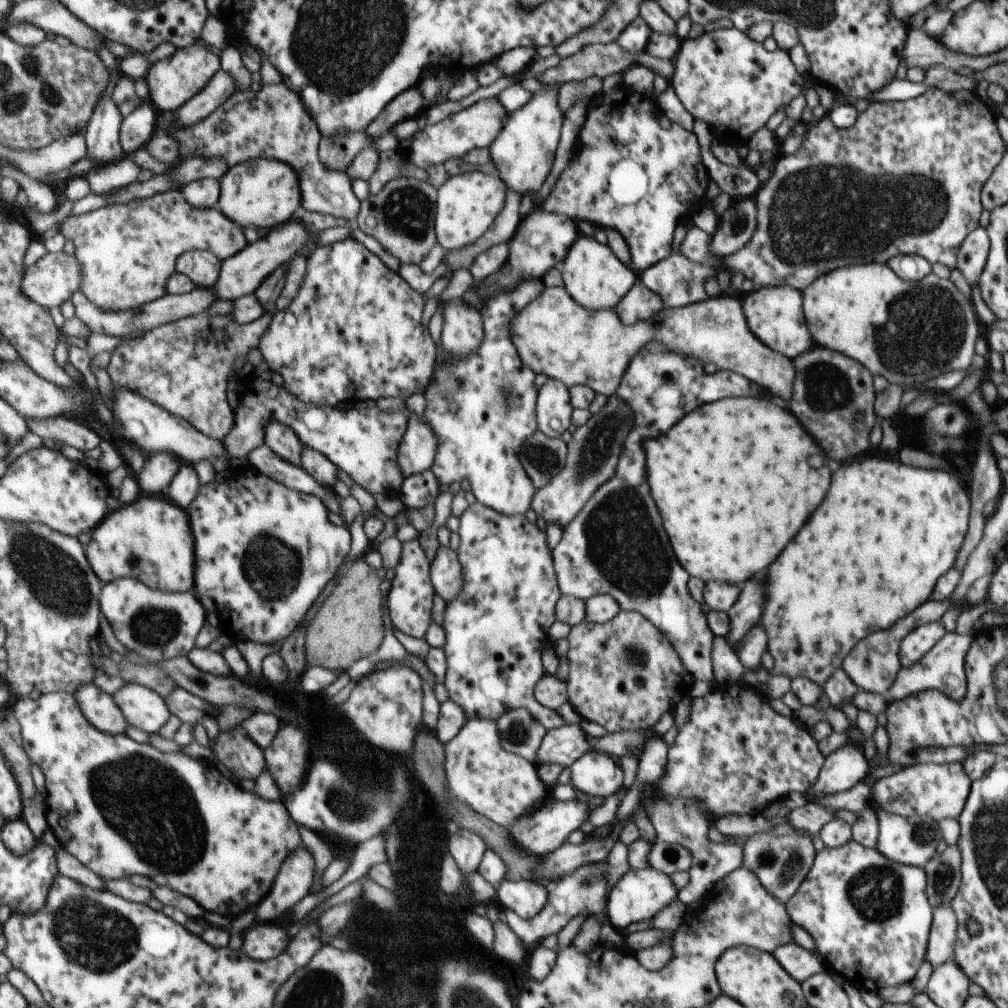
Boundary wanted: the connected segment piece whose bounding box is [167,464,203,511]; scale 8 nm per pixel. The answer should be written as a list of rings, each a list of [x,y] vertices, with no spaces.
[[[184,464],[180,474],[176,476],[176,480],[172,482],[172,486],[168,490],[170,494],[167,495],[180,508],[188,511],[192,503],[198,498],[202,485],[197,468]]]

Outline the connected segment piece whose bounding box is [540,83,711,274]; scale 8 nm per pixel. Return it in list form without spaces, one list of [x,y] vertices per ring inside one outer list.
[[[624,83],[613,87],[609,92],[597,93],[590,100],[587,111],[587,119],[581,127],[578,134],[578,146],[576,147],[573,158],[568,162],[565,169],[561,172],[556,183],[554,184],[550,194],[546,197],[540,208],[552,213],[559,213],[562,216],[571,217],[574,220],[580,219],[590,221],[593,225],[602,229],[617,230],[620,236],[624,238],[630,250],[630,268],[639,274],[646,268],[658,264],[661,260],[667,259],[672,255],[672,240],[674,240],[674,231],[678,223],[686,218],[693,216],[700,209],[704,208],[704,198],[706,198],[706,190],[710,188],[710,180],[708,180],[708,170],[702,164],[702,156],[700,156],[700,144],[696,140],[696,136],[688,130],[684,130],[677,123],[670,122],[664,114],[660,114],[658,106],[652,104],[648,98],[644,98],[642,94]]]

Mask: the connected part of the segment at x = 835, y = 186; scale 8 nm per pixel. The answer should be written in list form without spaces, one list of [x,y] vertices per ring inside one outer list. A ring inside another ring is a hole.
[[[928,89],[924,94],[905,101],[870,102],[868,108],[864,112],[858,113],[856,122],[847,129],[836,128],[826,114],[820,120],[813,122],[806,131],[804,142],[798,148],[798,152],[791,155],[779,154],[778,163],[774,166],[770,180],[766,184],[762,184],[754,194],[757,208],[756,232],[744,248],[720,259],[718,264],[731,275],[740,273],[745,278],[752,280],[755,288],[790,285],[800,291],[810,287],[816,279],[827,275],[830,270],[834,270],[838,266],[870,264],[870,262],[884,264],[896,254],[922,256],[931,265],[940,262],[944,266],[948,266],[949,269],[954,269],[959,263],[956,260],[956,254],[960,250],[960,244],[972,231],[978,228],[984,184],[1002,162],[1005,155],[1004,150],[1006,150],[1006,146],[1004,146],[1002,136],[996,128],[994,114],[988,110],[988,106],[976,94],[972,94],[972,91],[946,92],[945,90]]]

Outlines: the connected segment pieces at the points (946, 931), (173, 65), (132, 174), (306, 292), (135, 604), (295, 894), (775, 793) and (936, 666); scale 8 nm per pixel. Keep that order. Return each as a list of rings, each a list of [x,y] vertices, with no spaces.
[[[940,904],[934,911],[934,922],[931,924],[931,940],[926,947],[926,962],[932,970],[940,964],[955,960],[957,920],[951,904]]]
[[[196,43],[179,49],[174,56],[151,66],[147,79],[151,86],[152,104],[159,112],[178,111],[204,91],[220,71],[222,71],[222,58],[216,52],[209,50],[207,43]]]
[[[127,155],[117,163],[92,169],[87,177],[90,180],[92,192],[106,196],[118,188],[132,185],[140,178],[140,174],[142,174],[142,166],[134,162],[133,156]]]
[[[354,236],[346,238],[346,240],[322,246],[309,258],[308,276],[302,287],[300,296],[294,300],[294,304],[288,310],[277,310],[274,316],[274,322],[270,326],[270,330],[266,332],[266,336],[262,338],[262,346],[260,346],[264,359],[268,362],[270,369],[281,374],[285,379],[285,387],[298,396],[304,402],[312,402],[318,406],[336,407],[340,402],[360,402],[364,400],[375,400],[380,396],[390,396],[390,398],[406,399],[430,380],[432,372],[434,372],[434,362],[436,362],[436,346],[432,342],[429,328],[422,324],[422,308],[424,308],[424,294],[416,292],[401,276],[396,272],[390,272],[388,268],[384,268],[384,264],[380,262],[380,258],[376,258],[372,251],[359,242]]]
[[[120,578],[105,585],[101,598],[105,617],[117,638],[149,663],[189,657],[198,646],[200,633],[207,626],[209,612],[194,592],[168,592],[146,586],[136,578]]]
[[[302,844],[300,848],[296,848],[296,852],[292,852],[288,864],[284,864],[280,880],[276,882],[276,892],[272,892],[272,896],[264,899],[256,909],[256,914],[260,914],[264,922],[288,914],[290,908],[294,908],[310,894],[314,886],[314,876],[316,858],[310,852],[310,848]]]
[[[742,686],[736,691],[722,692],[715,689],[706,696],[692,699],[690,718],[669,747],[666,774],[656,782],[654,790],[660,796],[666,794],[668,798],[684,798],[698,804],[711,824],[712,820],[726,814],[760,815],[770,802],[789,792],[805,795],[819,779],[824,763],[810,732],[804,730],[796,718],[778,714],[755,688]]]
[[[947,632],[944,638],[936,643],[918,663],[910,668],[901,668],[892,684],[890,699],[904,700],[908,696],[916,695],[920,691],[936,689],[948,694],[952,700],[960,702],[967,692],[966,656],[971,650],[973,635]]]

